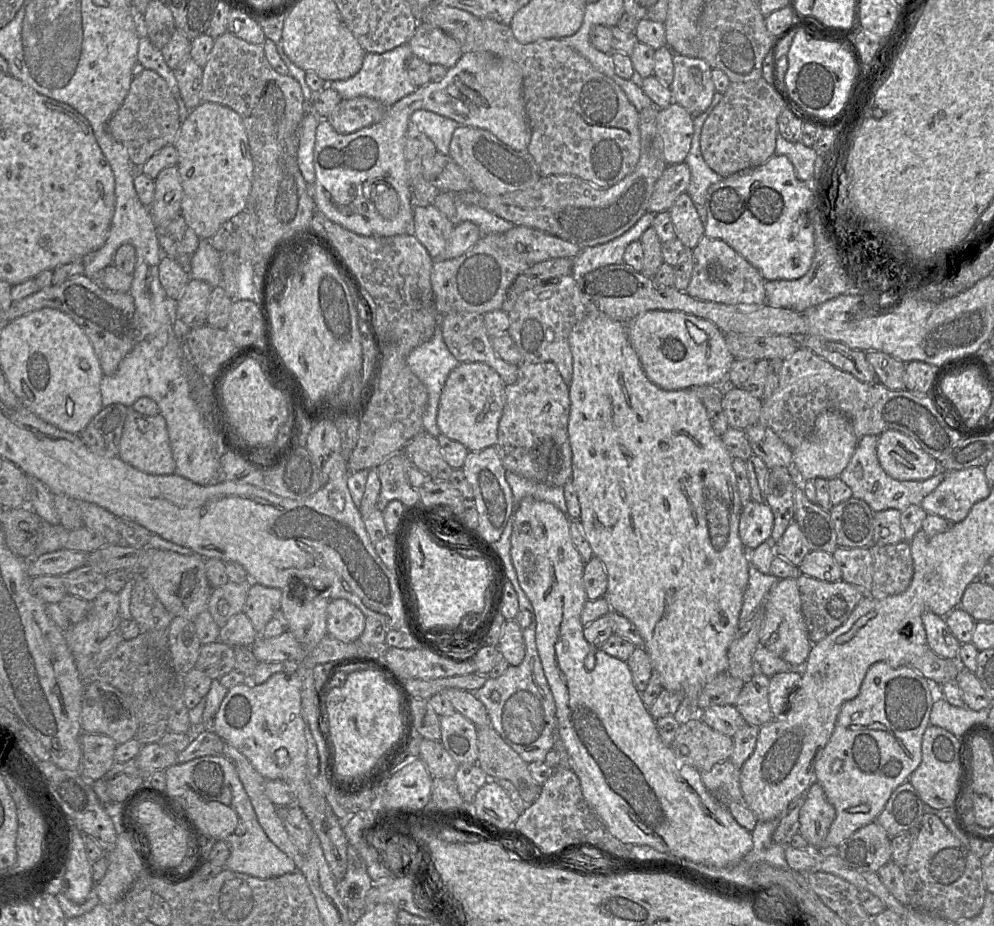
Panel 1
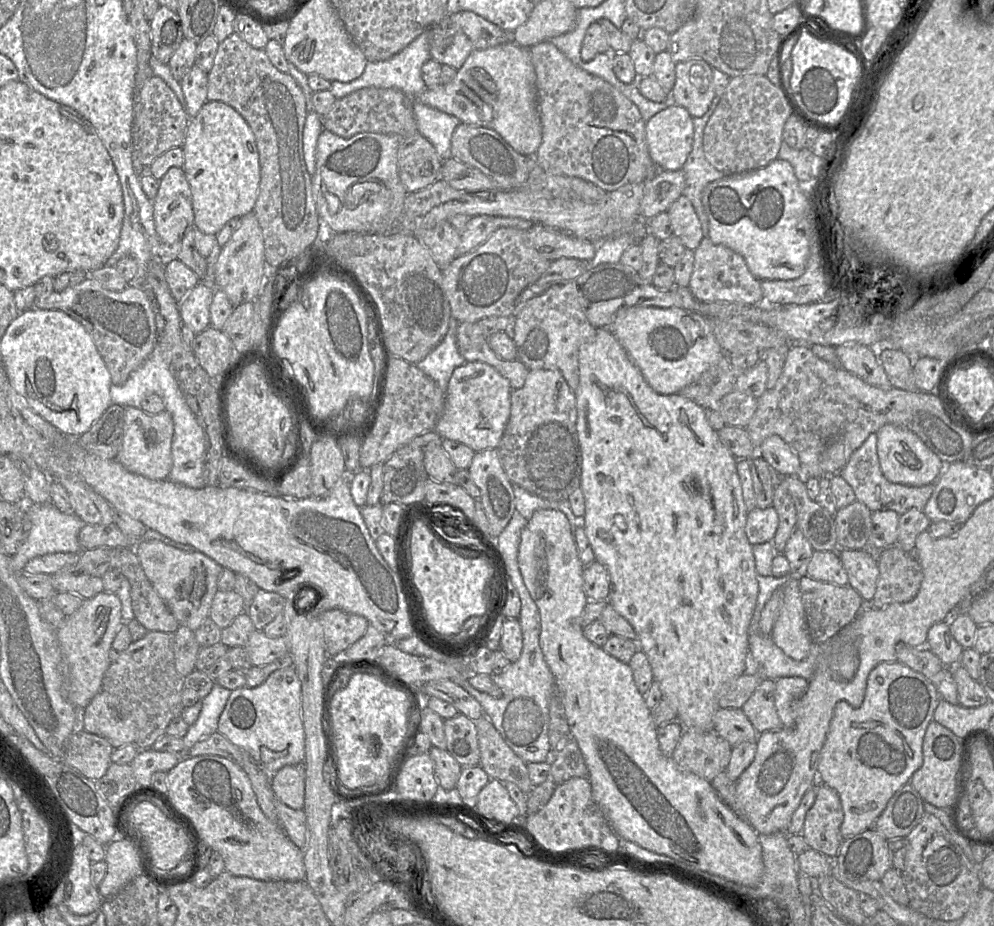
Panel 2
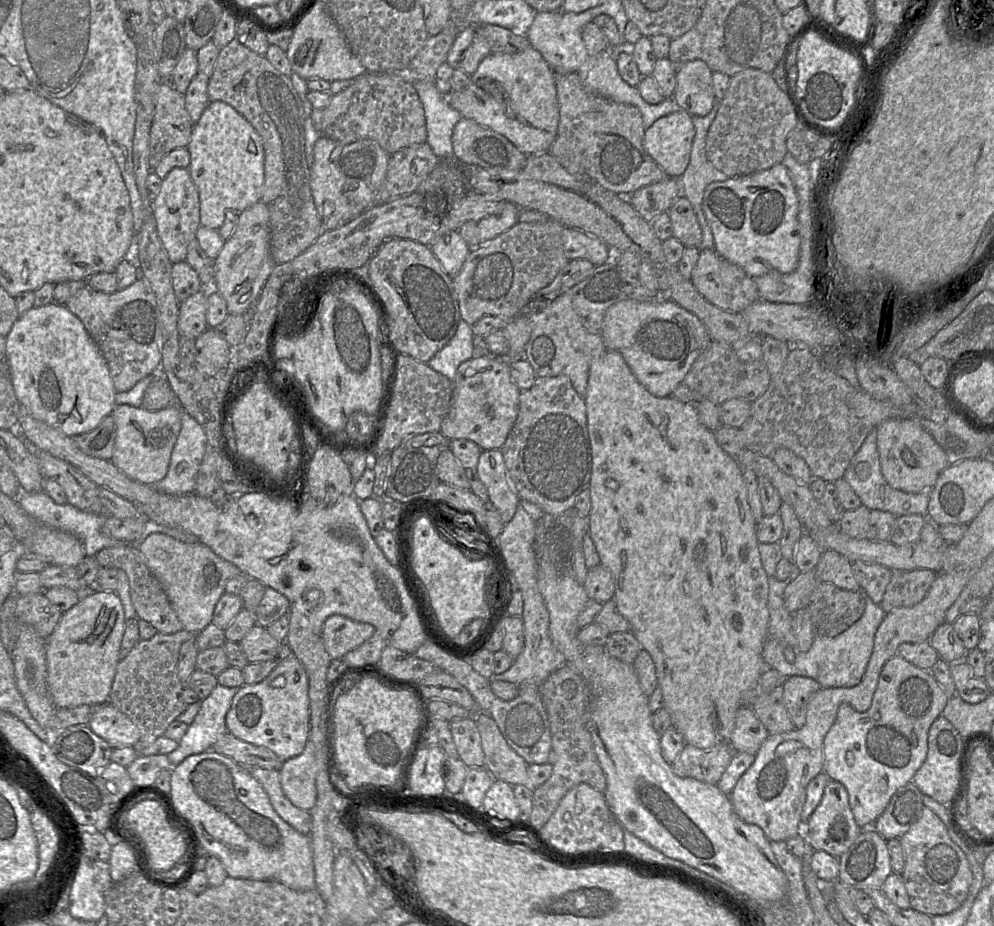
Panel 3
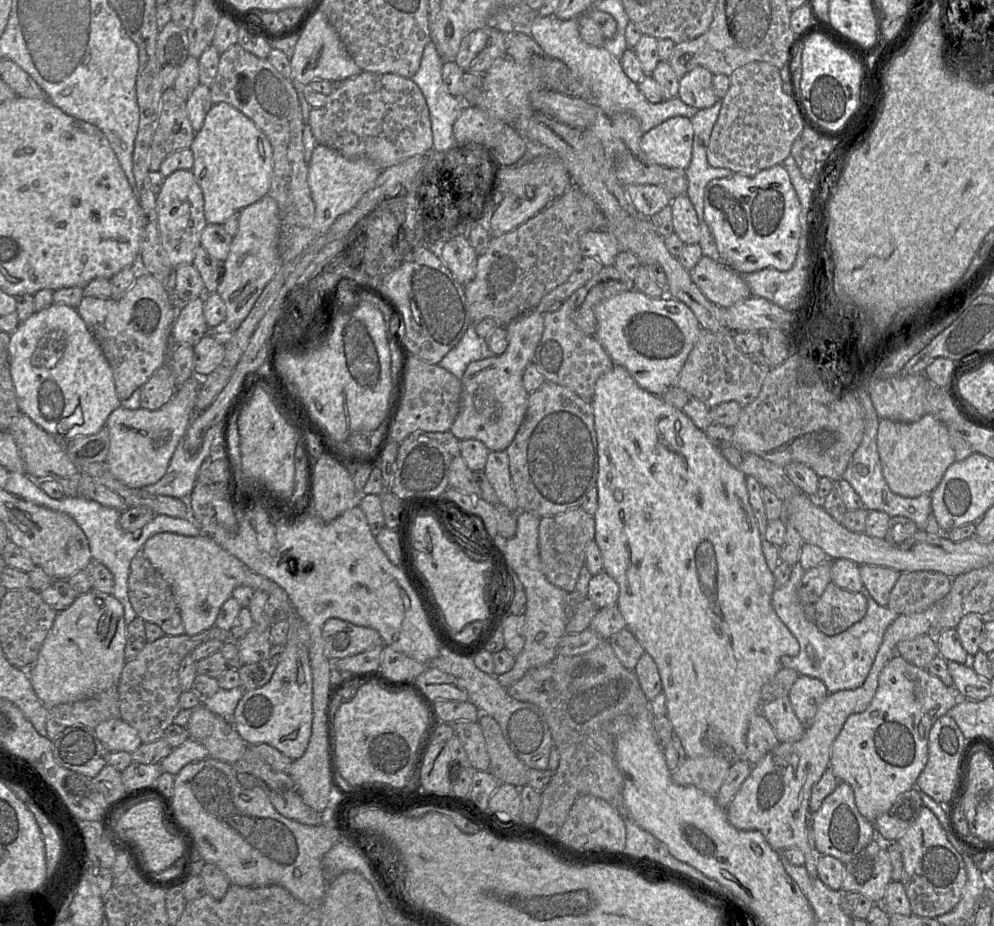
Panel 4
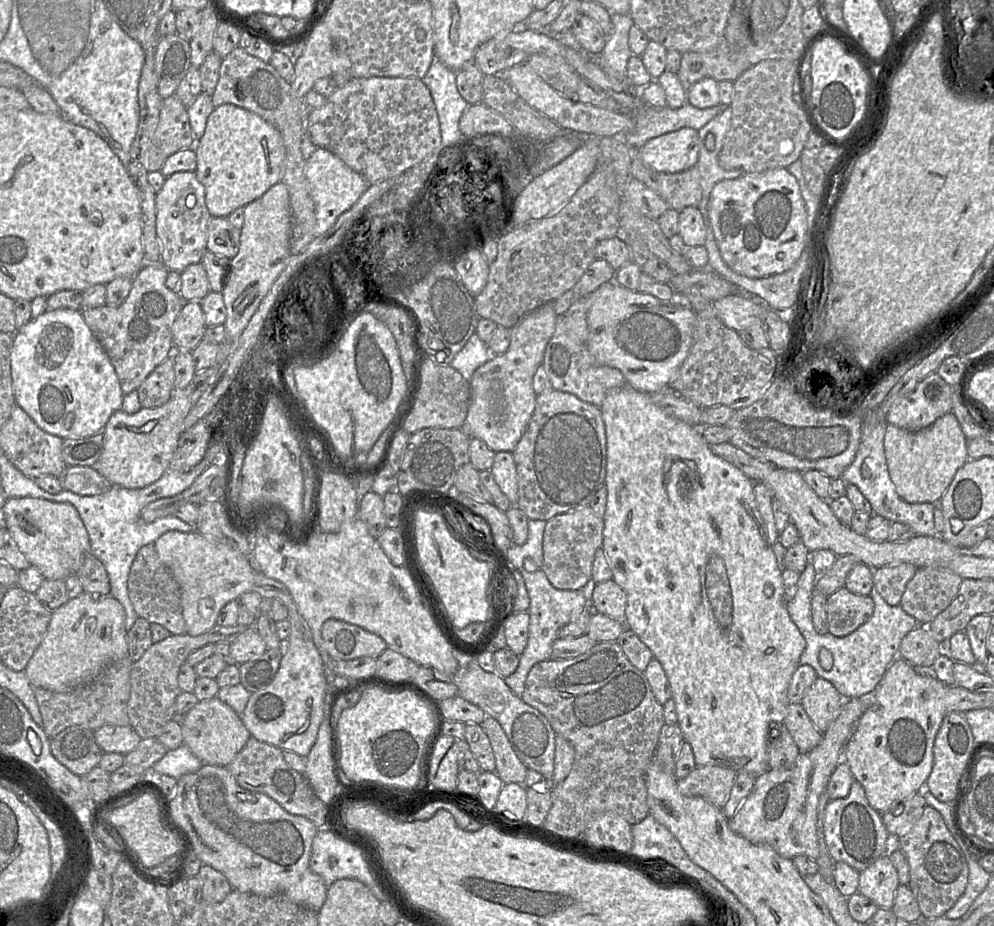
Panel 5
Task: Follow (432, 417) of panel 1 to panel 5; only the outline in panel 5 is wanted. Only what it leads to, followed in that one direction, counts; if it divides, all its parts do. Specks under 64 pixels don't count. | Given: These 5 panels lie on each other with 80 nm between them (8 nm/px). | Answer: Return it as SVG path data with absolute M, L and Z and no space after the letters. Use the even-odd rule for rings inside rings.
M474 333L454 356L450 366L457 370L466 381L470 382L474 371L495 356L497 355L493 354L487 344Z

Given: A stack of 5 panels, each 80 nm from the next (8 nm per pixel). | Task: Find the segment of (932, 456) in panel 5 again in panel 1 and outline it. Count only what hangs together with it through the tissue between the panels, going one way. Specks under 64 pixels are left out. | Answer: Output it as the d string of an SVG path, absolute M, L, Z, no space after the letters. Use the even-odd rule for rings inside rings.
M896 430L885 431L878 437L877 457L883 470L899 481L926 480L943 471L938 460Z

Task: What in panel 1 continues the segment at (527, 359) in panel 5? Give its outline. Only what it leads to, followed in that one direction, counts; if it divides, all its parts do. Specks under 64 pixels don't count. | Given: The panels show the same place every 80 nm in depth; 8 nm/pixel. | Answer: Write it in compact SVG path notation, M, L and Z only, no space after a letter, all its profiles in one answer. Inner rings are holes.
M460 363L449 373L439 398L436 423L440 434L460 442L469 452L494 447L505 403L505 386L501 377L486 364Z

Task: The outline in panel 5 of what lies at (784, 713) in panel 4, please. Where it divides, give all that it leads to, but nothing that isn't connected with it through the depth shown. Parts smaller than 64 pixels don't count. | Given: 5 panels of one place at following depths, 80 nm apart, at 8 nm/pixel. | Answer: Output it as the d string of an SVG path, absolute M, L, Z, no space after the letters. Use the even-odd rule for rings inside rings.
M801 704L788 705L782 724L791 734L800 753L811 751L822 740L823 733L815 728Z

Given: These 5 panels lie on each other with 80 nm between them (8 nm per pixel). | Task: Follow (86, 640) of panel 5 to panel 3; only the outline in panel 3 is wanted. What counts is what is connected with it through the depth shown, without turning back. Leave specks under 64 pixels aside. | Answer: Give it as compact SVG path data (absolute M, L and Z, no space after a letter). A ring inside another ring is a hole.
M94 586L81 595L80 601L63 612L52 634L46 640L47 685L57 708L81 705L100 706L107 703L119 660L119 650L125 628L124 609L116 592Z

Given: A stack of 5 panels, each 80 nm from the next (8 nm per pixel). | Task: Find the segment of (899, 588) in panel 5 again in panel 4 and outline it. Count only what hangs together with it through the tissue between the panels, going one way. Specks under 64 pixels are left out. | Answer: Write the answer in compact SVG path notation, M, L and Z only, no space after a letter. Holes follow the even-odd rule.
M860 565L859 571L864 588L880 606L887 607L890 592L901 573L871 565Z

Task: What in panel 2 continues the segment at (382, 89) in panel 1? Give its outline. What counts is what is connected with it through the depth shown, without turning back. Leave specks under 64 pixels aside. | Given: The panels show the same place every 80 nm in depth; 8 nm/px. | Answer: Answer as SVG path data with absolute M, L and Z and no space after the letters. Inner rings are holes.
M424 30L418 37L410 42L403 50L391 58L377 62L367 62L361 76L350 82L331 82L330 91L336 99L343 98L362 88L394 88L415 99L427 86L422 79L422 66L430 58L428 30Z

